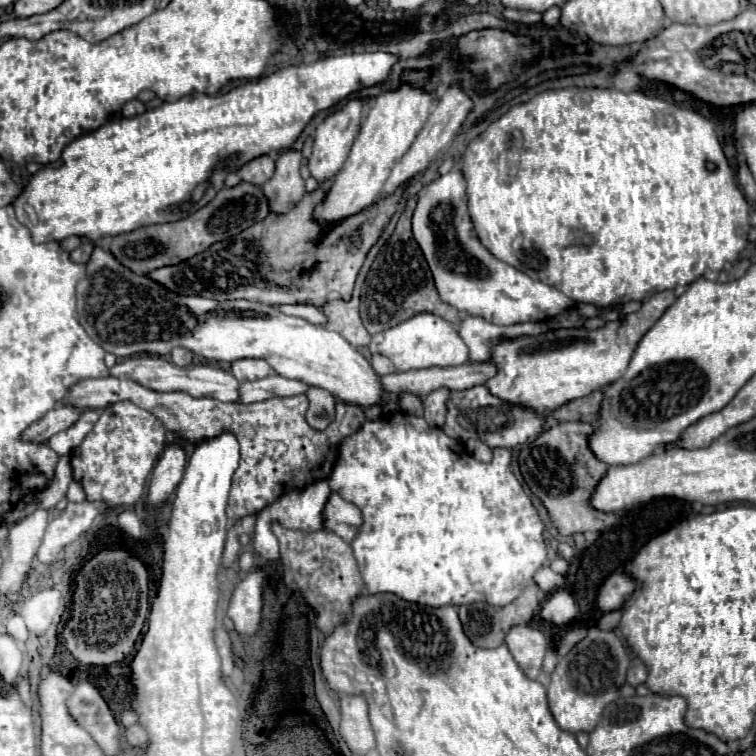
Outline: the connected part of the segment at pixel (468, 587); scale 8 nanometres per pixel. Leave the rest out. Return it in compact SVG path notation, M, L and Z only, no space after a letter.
M408 413L366 421L362 431L346 437L328 485L362 511L364 521L354 537L352 551L366 591L370 595L392 593L404 601L428 607L458 607L480 601L488 605L512 603L546 561L546 543L542 537L544 525L514 477L510 459L508 449L494 449L494 459L480 463L464 451L460 441L450 439L442 429L432 429L422 417Z

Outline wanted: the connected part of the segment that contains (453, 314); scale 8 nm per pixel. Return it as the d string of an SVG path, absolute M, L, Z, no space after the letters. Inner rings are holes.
M408 203L406 209L402 211L392 237L378 251L378 255L370 267L370 273L364 281L362 295L360 295L360 317L370 335L390 329L390 327L410 319L416 313L434 313L450 323L460 321L458 309L444 303L434 287L434 279L428 269L428 263L418 247L418 243L412 237L410 217L412 217L412 203Z

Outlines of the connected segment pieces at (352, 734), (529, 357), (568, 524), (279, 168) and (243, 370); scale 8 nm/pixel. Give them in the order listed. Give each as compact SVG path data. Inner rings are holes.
M340 695L340 709L340 733L344 741L356 755L366 755L374 749L374 731L370 727L366 699L358 695Z
M672 291L656 293L646 299L636 313L626 315L622 321L606 323L602 329L594 331L586 327L572 327L534 337L500 341L488 359L488 363L498 363L498 375L484 385L492 395L498 395L498 399L522 403L522 407L534 407L538 413L554 411L572 399L604 389L624 375L638 341L662 317L674 299Z
M558 423L538 435L532 443L526 443L520 449L518 465L520 473L530 487L530 491L542 501L546 507L552 525L560 535L574 535L580 531L600 531L608 525L614 525L620 515L606 515L590 507L590 495L596 483L606 475L606 465L602 471L602 461L594 457L588 449L588 435L592 427L588 423Z
M286 151L276 161L276 173L262 185L268 199L270 213L284 215L304 197L304 181L300 177L302 155L298 151Z
M240 359L240 361L234 361L230 365L230 371L242 383L244 381L262 379L262 377L268 377L268 375L274 375L272 367L264 359Z

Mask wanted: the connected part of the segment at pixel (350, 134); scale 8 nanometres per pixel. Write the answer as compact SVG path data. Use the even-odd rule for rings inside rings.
M352 99L348 101L340 111L332 113L330 117L324 119L324 123L320 123L316 127L316 135L314 135L314 147L312 147L312 155L308 159L308 169L310 169L310 175L318 181L318 183L324 183L324 181L330 181L344 165L348 153L350 153L350 147L352 147L352 141L358 133L358 127L362 123L362 115L364 115L364 109L366 109L366 103L364 101L358 101L358 99Z

